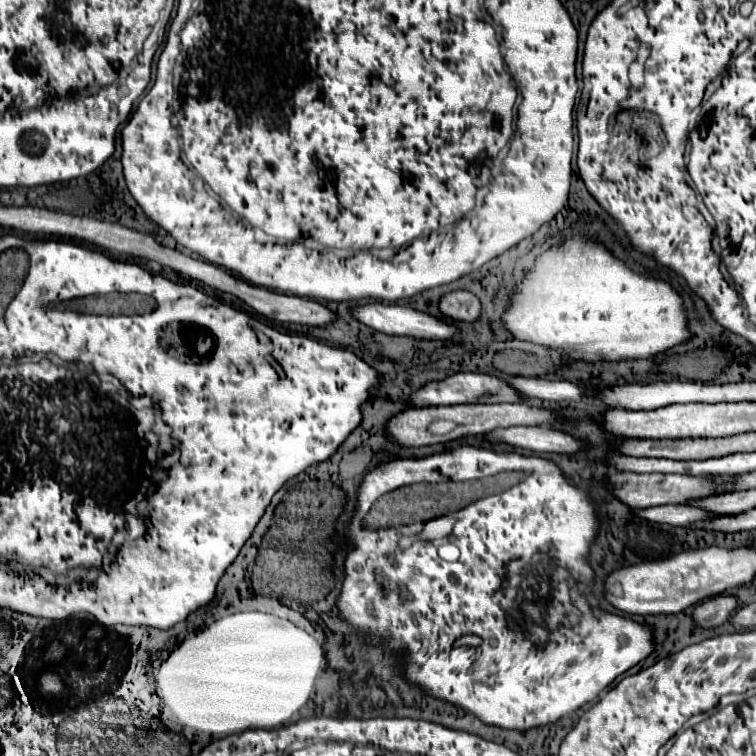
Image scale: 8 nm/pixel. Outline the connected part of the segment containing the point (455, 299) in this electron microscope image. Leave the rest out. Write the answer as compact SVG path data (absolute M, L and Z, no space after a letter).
M450 292L440 300L440 310L446 318L452 320L464 320L464 322L472 322L478 320L482 314L482 304L478 300L478 296L474 296L472 292Z

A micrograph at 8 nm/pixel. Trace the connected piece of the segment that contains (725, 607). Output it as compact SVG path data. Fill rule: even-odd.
M714 596L704 600L694 610L694 620L702 628L712 628L722 624L736 610L736 596Z

